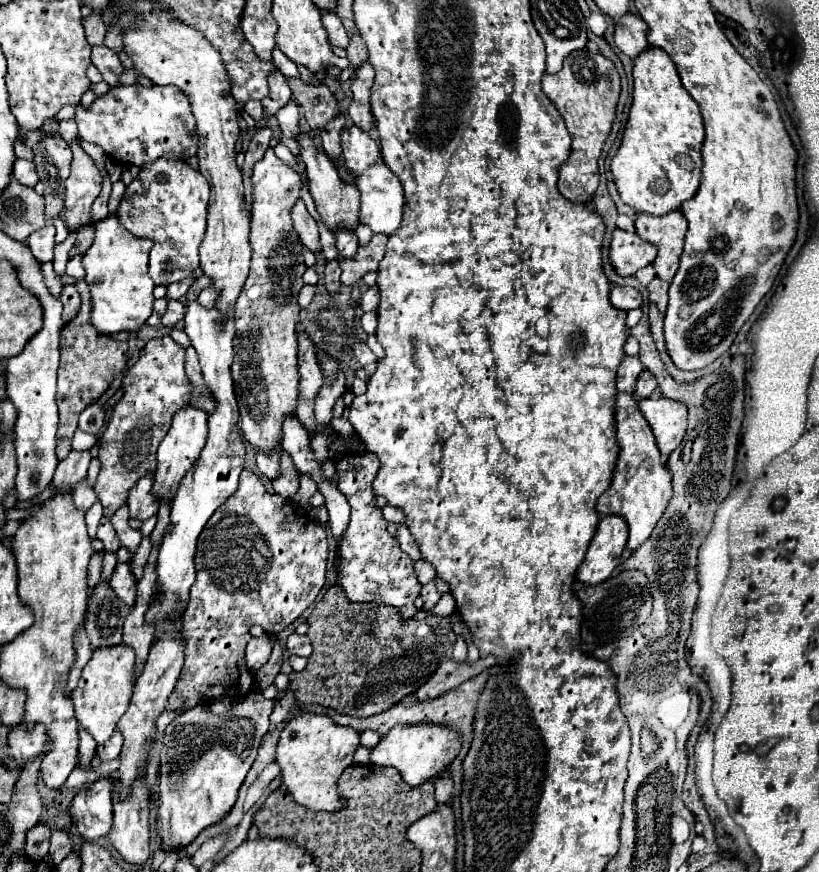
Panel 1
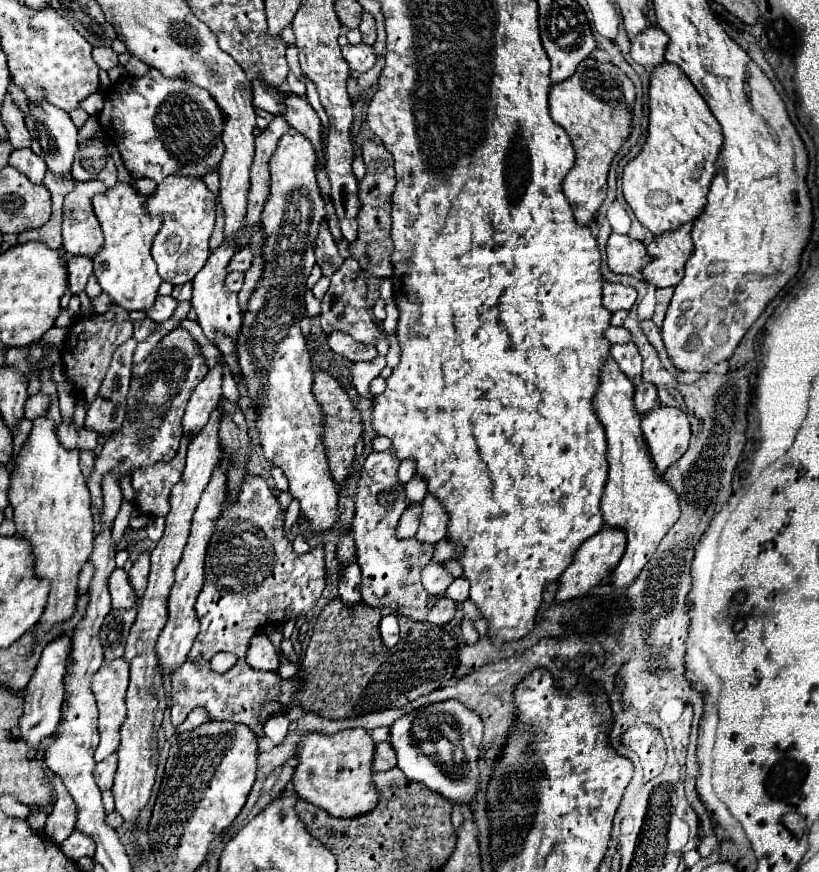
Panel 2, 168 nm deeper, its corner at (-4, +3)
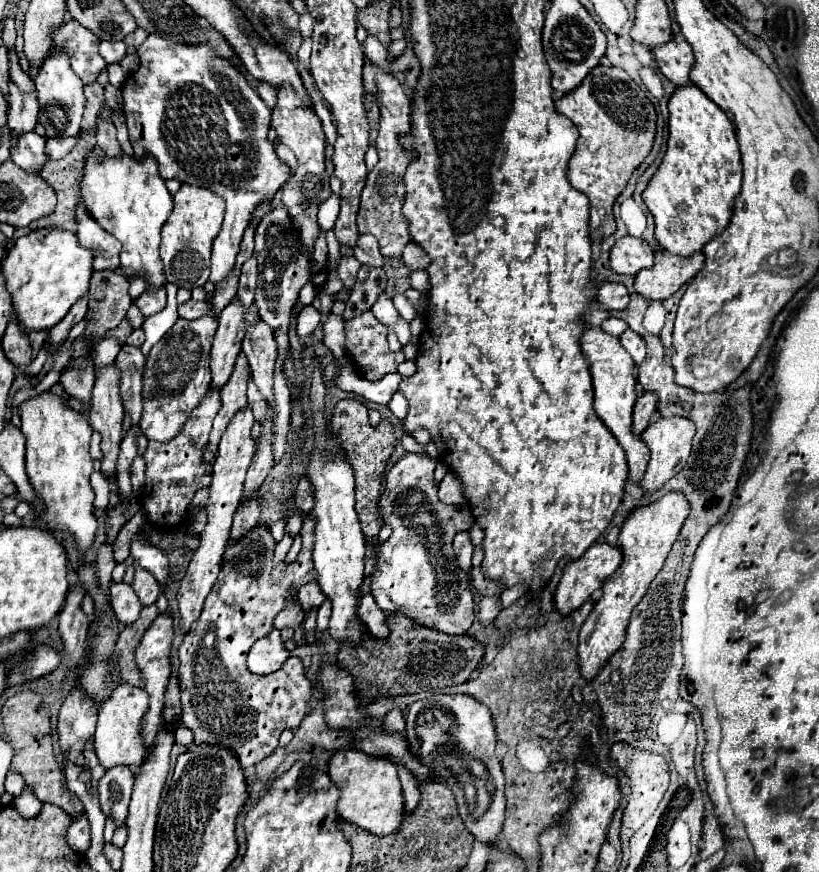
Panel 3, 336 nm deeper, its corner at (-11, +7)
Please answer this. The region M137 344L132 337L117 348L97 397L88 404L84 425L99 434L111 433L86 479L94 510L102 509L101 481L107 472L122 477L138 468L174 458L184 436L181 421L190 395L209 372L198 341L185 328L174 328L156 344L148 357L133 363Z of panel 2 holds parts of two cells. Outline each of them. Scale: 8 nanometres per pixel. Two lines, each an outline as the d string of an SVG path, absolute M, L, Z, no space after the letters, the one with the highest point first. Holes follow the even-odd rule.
M182 327L174 328L164 336L142 362L133 363L127 394L127 413L122 428L112 432L106 439L86 479L92 509L102 509L101 481L107 472L115 472L118 477L122 477L138 468L169 462L174 458L184 436L181 421L190 395L208 372L209 367L200 354L198 341Z
M128 339L127 342L122 343L114 352L108 373L102 384L95 400L89 403L86 412L84 425L92 428L95 432L112 433L122 428L123 422L127 413L127 394L129 392L129 384L131 382L131 370L133 368L133 355L138 342Z

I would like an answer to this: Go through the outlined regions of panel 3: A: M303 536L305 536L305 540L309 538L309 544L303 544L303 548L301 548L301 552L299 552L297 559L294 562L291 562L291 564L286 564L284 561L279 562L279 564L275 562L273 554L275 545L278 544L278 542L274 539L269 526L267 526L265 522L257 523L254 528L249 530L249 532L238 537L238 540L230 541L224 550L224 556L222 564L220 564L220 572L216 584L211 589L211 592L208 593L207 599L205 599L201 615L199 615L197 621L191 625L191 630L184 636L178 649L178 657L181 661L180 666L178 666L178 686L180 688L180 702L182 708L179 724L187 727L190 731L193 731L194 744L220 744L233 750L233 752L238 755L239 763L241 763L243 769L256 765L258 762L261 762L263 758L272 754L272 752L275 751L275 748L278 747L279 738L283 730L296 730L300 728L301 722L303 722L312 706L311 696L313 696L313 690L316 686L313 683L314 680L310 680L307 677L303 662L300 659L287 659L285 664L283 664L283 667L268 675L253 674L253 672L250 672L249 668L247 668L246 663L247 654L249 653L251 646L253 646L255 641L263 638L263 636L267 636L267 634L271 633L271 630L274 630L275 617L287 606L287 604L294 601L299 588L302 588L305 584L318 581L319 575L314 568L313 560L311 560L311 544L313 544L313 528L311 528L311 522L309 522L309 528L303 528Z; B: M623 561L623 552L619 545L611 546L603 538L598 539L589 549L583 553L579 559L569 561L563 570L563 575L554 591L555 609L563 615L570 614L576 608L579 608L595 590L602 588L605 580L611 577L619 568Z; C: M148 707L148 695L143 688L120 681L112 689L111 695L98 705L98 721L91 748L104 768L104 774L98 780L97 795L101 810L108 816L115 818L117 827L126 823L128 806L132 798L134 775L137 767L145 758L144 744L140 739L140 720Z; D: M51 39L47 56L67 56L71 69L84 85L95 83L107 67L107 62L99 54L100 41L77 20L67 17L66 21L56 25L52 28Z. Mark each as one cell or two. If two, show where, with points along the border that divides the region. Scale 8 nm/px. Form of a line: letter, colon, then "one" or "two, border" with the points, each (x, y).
A: one
B: one
C: two, border (106, 768), (117, 764), (135, 768)
D: one

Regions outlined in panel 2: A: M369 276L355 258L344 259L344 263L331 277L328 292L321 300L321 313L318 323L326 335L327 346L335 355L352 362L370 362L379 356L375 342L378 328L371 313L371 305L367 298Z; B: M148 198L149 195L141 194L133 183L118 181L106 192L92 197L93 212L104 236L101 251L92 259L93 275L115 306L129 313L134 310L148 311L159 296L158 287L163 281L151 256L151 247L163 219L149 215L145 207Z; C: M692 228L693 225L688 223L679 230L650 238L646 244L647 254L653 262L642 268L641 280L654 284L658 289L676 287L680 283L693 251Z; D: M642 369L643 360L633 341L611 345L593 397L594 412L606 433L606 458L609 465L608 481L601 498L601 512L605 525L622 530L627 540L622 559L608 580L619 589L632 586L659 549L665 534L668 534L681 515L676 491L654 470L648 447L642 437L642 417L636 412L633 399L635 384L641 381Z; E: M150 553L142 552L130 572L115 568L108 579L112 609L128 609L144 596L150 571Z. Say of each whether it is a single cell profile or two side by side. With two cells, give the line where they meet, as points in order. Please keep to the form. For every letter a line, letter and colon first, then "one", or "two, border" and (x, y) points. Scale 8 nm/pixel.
A: two, border (326, 336), (330, 332), (338, 330), (346, 332), (361, 342), (374, 344)
B: one
C: one
D: two, border (608, 355), (617, 363), (619, 369), (634, 385)
E: two, border (127, 572), (128, 581), (138, 599)

